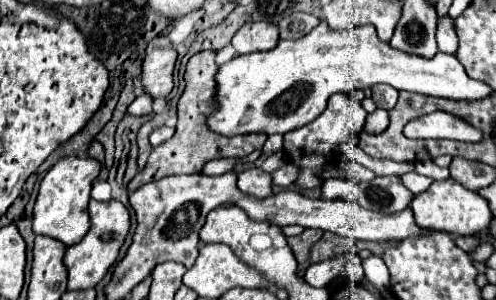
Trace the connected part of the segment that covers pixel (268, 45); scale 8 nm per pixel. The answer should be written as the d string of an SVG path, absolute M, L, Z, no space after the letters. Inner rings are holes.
M259 21L243 25L235 33L231 45L237 49L239 55L243 55L253 51L269 51L277 45L277 41L279 41L279 27L271 21Z

